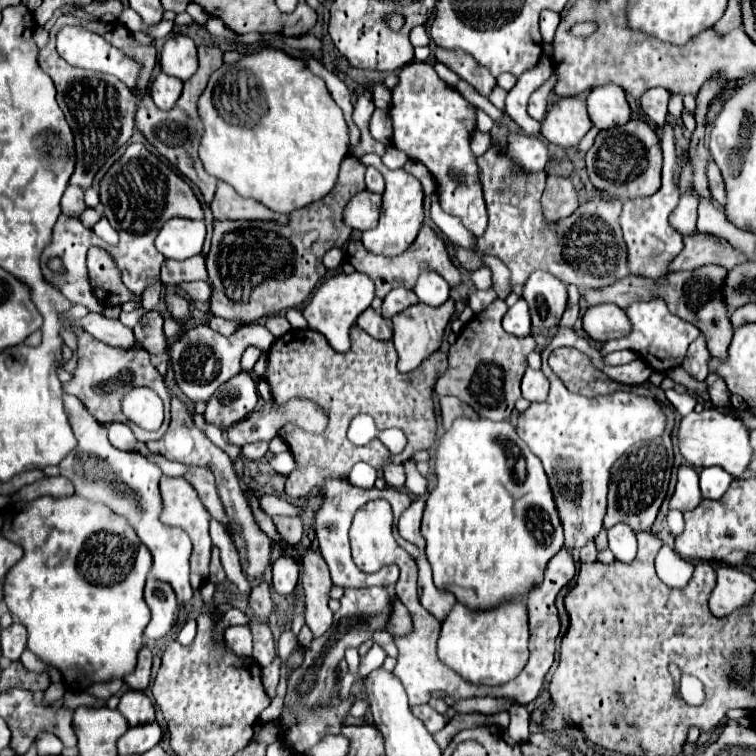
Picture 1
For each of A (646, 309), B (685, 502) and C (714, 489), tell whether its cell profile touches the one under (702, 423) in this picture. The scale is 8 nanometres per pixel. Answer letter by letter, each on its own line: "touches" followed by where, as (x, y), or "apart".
A: apart
B: touches (692, 466)
C: touches (719, 466)

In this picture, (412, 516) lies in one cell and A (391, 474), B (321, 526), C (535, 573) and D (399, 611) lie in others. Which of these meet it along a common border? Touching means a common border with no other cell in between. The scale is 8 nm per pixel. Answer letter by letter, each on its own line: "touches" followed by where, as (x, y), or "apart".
A: apart
B: touches (402, 536)
C: touches (421, 524)
D: apart

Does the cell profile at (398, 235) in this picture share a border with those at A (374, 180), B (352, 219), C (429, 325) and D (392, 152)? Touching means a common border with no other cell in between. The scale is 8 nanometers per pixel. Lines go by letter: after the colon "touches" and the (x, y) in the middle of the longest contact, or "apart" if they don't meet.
A: touches (381, 173)
B: touches (378, 217)
C: apart
D: touches (387, 166)

